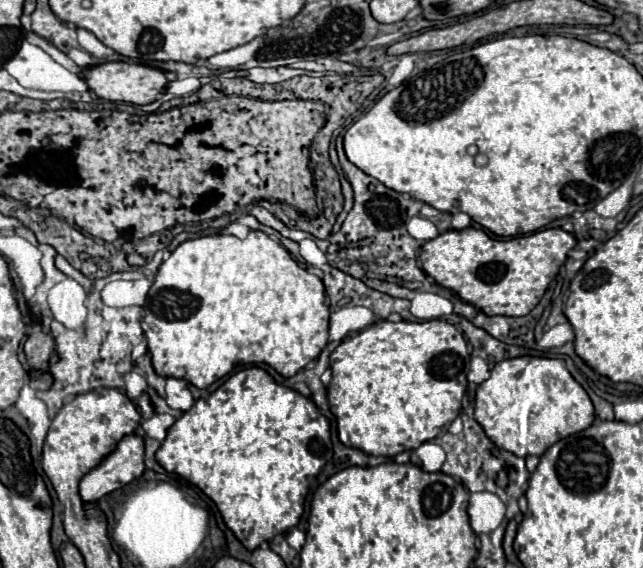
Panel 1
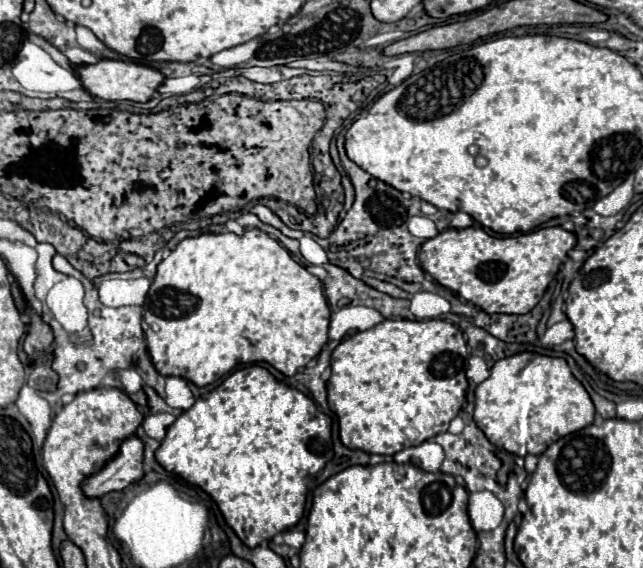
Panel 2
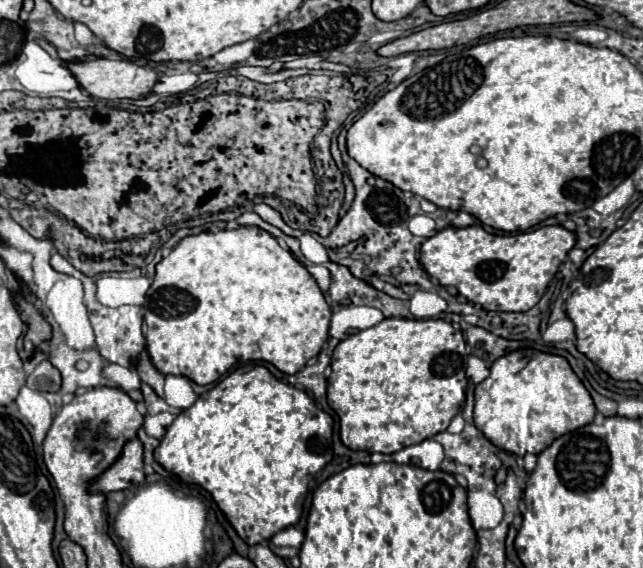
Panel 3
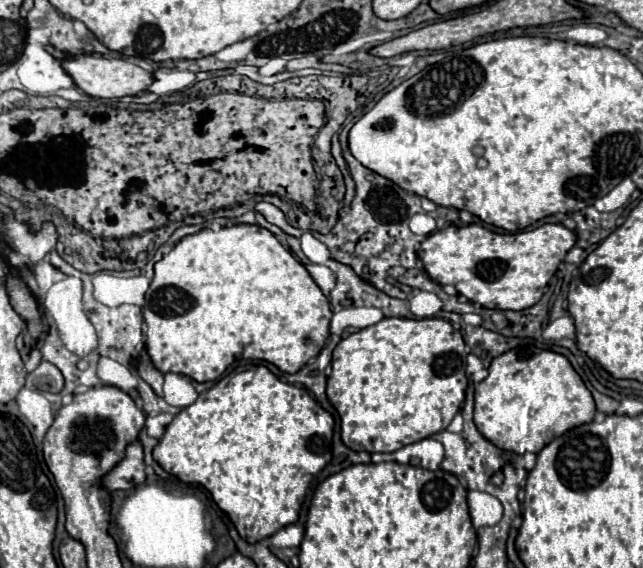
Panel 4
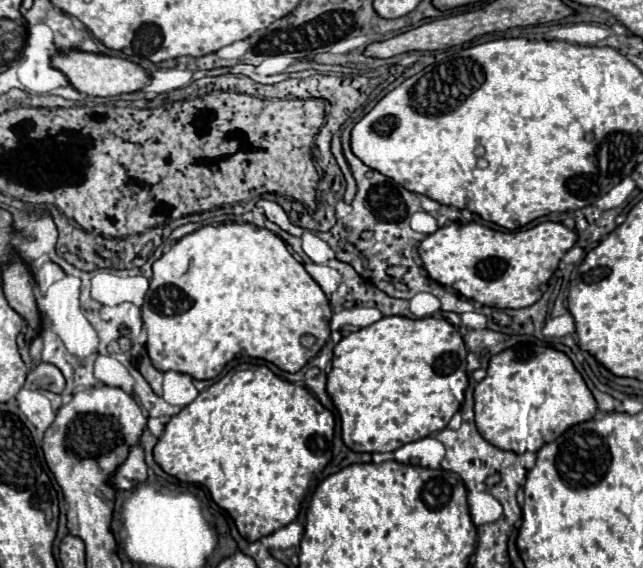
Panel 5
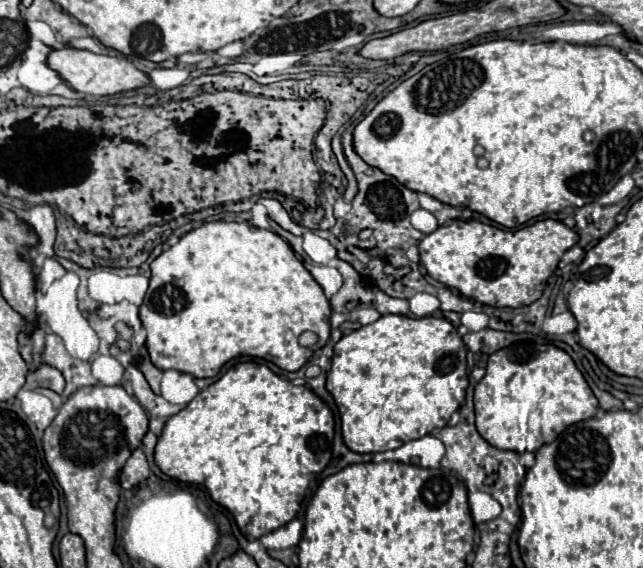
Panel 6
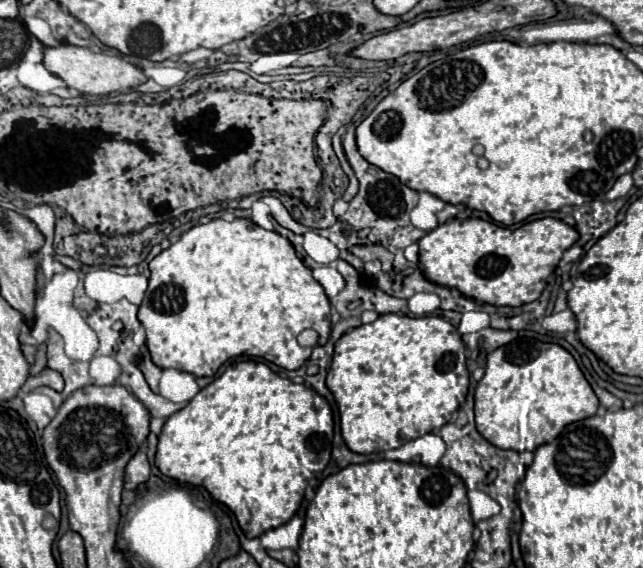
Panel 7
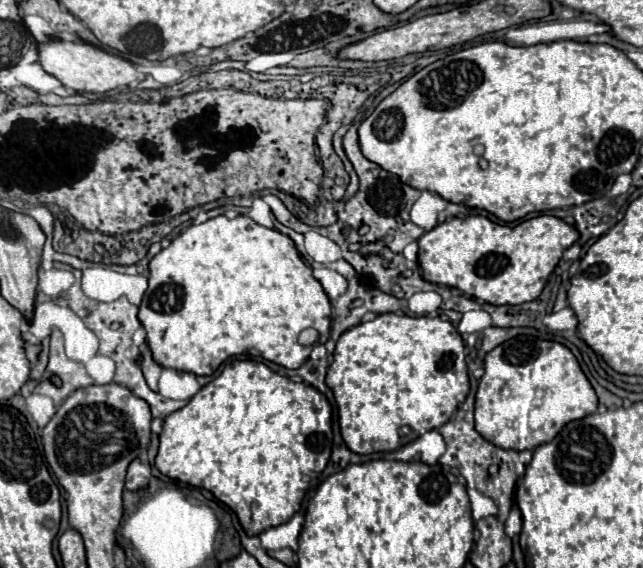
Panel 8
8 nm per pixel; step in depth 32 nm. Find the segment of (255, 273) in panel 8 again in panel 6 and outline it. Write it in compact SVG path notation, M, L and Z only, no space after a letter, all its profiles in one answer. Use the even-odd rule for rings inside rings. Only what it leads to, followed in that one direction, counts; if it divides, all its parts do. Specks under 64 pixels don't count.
M220 220L202 224L162 252L150 268L150 288L140 306L140 320L148 332L146 348L150 360L160 370L188 372L194 378L214 378L228 360L252 356L272 360L282 370L298 372L330 338L332 308L320 284L316 284L312 274L294 256L284 238L250 222ZM302 332L314 332L318 342L312 348L302 348L298 344Z

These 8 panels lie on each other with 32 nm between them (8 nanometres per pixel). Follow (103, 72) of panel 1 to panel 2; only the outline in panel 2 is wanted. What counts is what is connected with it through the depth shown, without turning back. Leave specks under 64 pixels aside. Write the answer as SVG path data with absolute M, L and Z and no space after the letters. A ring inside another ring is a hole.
M102 60L88 66L76 66L76 74L80 76L84 88L102 100L132 100L132 102L148 102L158 94L158 88L164 84L164 74L142 66L136 62L124 62L124 60Z

